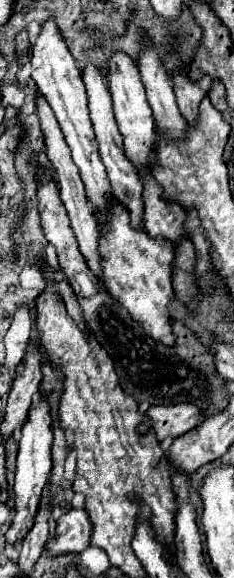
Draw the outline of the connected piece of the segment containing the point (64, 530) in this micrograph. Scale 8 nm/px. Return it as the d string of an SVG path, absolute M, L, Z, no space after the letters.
M71 509L63 513L57 521L55 537L47 543L49 557L59 557L67 553L81 553L89 547L91 521L85 509Z

